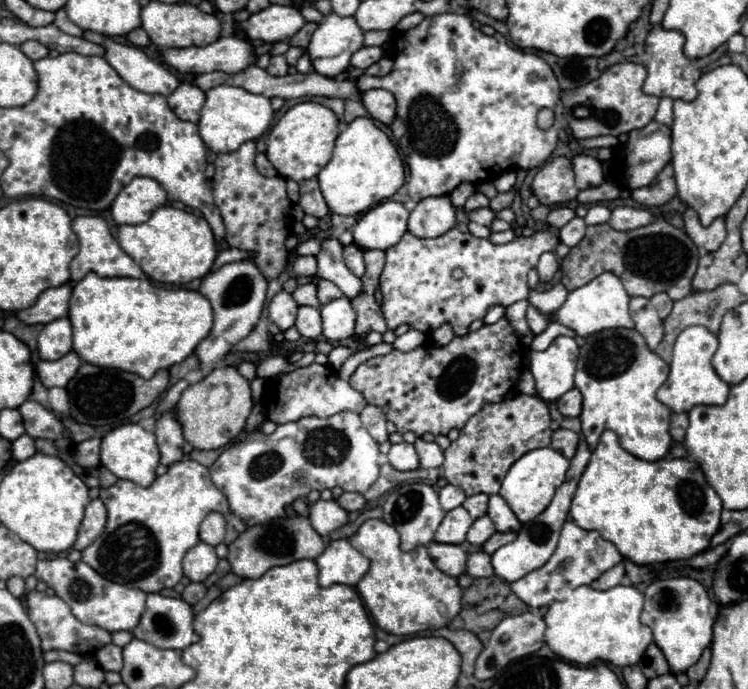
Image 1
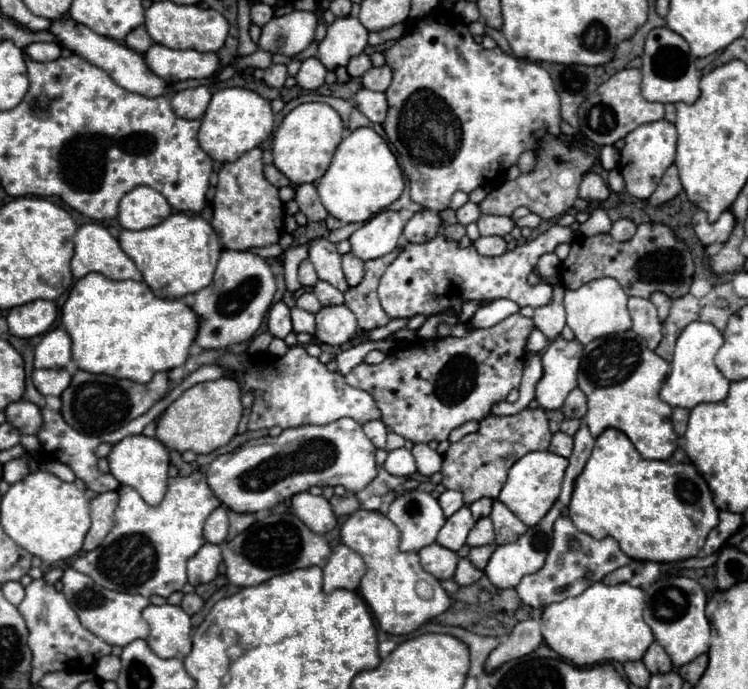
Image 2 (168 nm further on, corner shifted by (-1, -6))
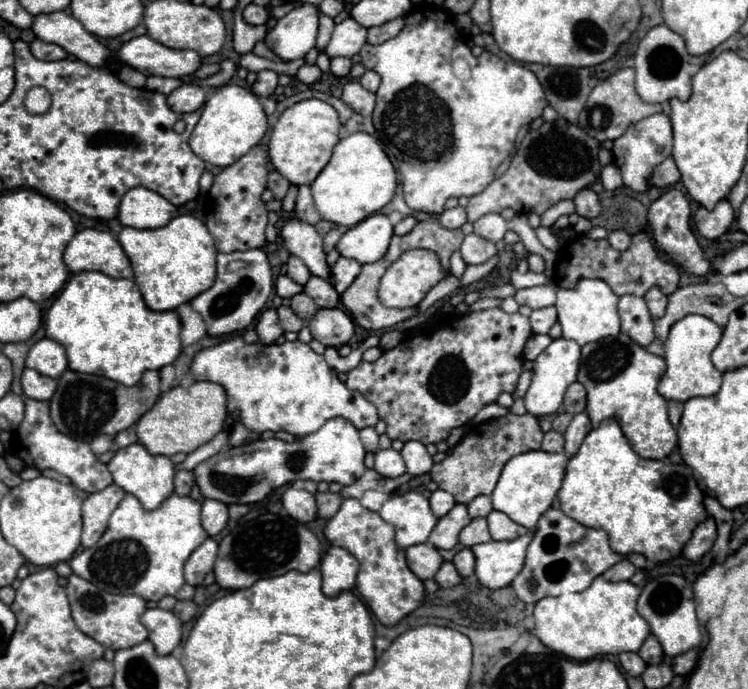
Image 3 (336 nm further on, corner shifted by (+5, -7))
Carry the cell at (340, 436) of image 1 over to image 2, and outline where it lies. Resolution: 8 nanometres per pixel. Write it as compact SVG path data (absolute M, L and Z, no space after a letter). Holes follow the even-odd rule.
M340 418L340 420L330 422L330 424L324 424L324 426L300 426L298 430L286 430L286 432L282 432L282 434L288 434L288 438L292 438L292 442L290 442L290 444L284 444L284 446L278 446L278 444L240 446L238 450L230 452L230 454L222 454L222 456L218 456L218 458L208 466L208 470L206 470L208 486L210 486L210 490L214 490L214 494L218 496L218 500L220 500L224 506L228 506L228 508L234 510L234 512L260 512L260 510L272 508L272 506L276 506L276 504L288 500L290 496L294 496L294 494L298 494L298 492L308 490L308 486L338 486L338 484L342 484L346 490L350 490L350 492L356 494L356 492L360 492L362 488L366 488L366 486L376 478L376 474L378 474L378 466L376 466L376 460L374 460L374 452L376 452L376 448L374 448L374 444L366 438L362 426L360 426L356 420L352 420L352 418Z

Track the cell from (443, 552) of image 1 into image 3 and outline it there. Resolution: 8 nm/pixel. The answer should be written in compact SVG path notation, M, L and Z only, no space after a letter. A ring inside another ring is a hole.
M422 543L422 545L414 545L406 549L406 561L408 567L412 569L412 573L426 581L426 579L434 579L436 571L442 567L444 559L438 553L436 547L432 547L430 543Z

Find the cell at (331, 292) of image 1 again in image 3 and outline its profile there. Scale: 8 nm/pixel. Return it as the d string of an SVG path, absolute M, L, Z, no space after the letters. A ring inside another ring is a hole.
M310 277L308 283L304 285L304 293L310 295L318 307L336 307L340 301L340 295L336 293L336 289L320 277Z

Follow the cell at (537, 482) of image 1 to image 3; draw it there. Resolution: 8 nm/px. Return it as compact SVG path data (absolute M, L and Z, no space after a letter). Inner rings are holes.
M528 451L512 457L498 479L496 489L492 491L492 507L506 513L512 521L520 523L526 529L534 529L540 515L546 513L562 485L568 457L564 453L546 453L546 451Z

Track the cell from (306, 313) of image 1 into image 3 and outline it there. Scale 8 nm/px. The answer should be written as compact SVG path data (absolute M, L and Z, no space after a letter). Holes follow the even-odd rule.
M286 305L278 307L278 315L280 315L280 325L284 331L294 331L298 333L302 327L304 327L304 321Z

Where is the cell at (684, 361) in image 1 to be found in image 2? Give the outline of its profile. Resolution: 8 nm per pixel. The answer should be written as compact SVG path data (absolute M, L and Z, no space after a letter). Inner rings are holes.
M690 322L686 330L682 330L682 334L678 336L674 358L670 362L672 372L660 390L660 398L670 406L680 406L688 410L702 402L724 400L728 396L730 382L722 376L722 372L714 364L714 356L722 344L724 344L722 332L716 326L710 326L710 322Z

